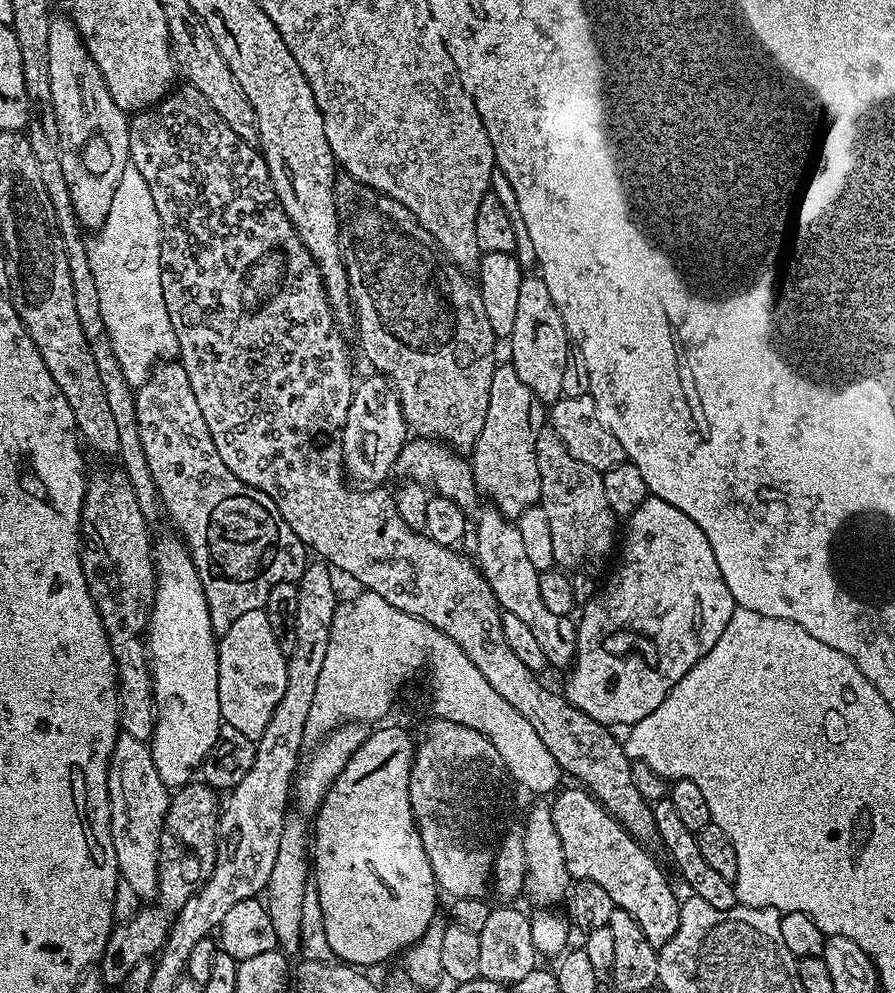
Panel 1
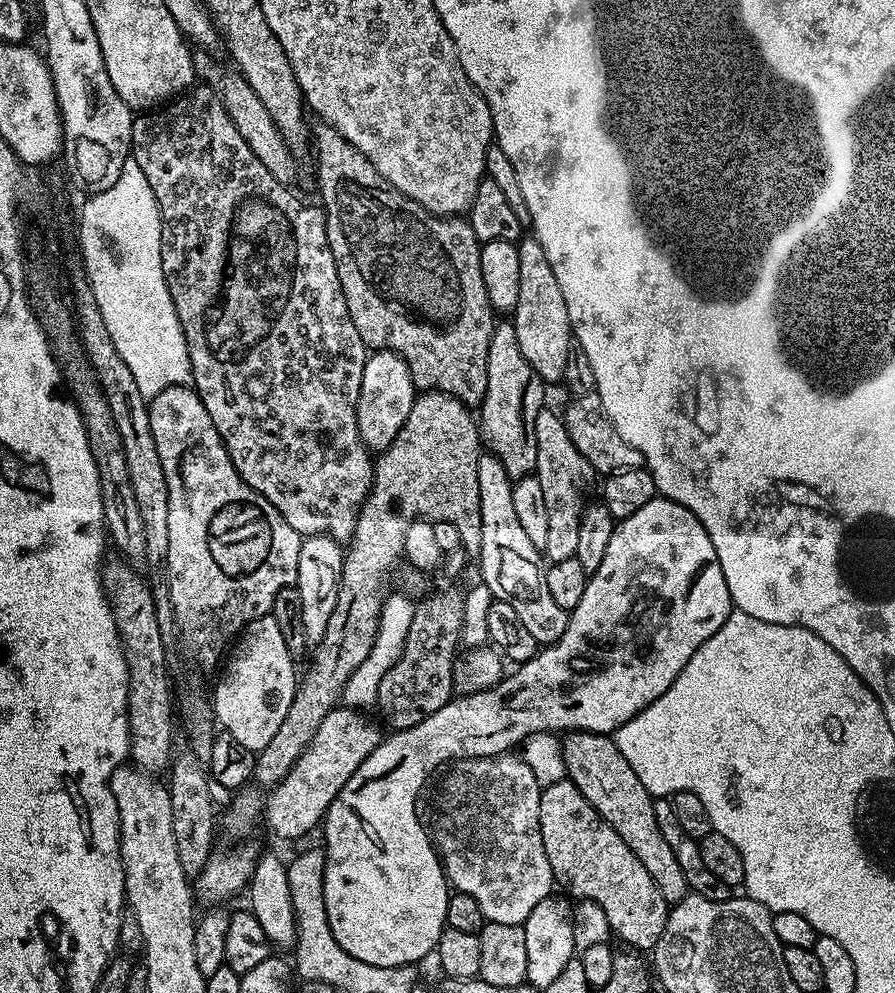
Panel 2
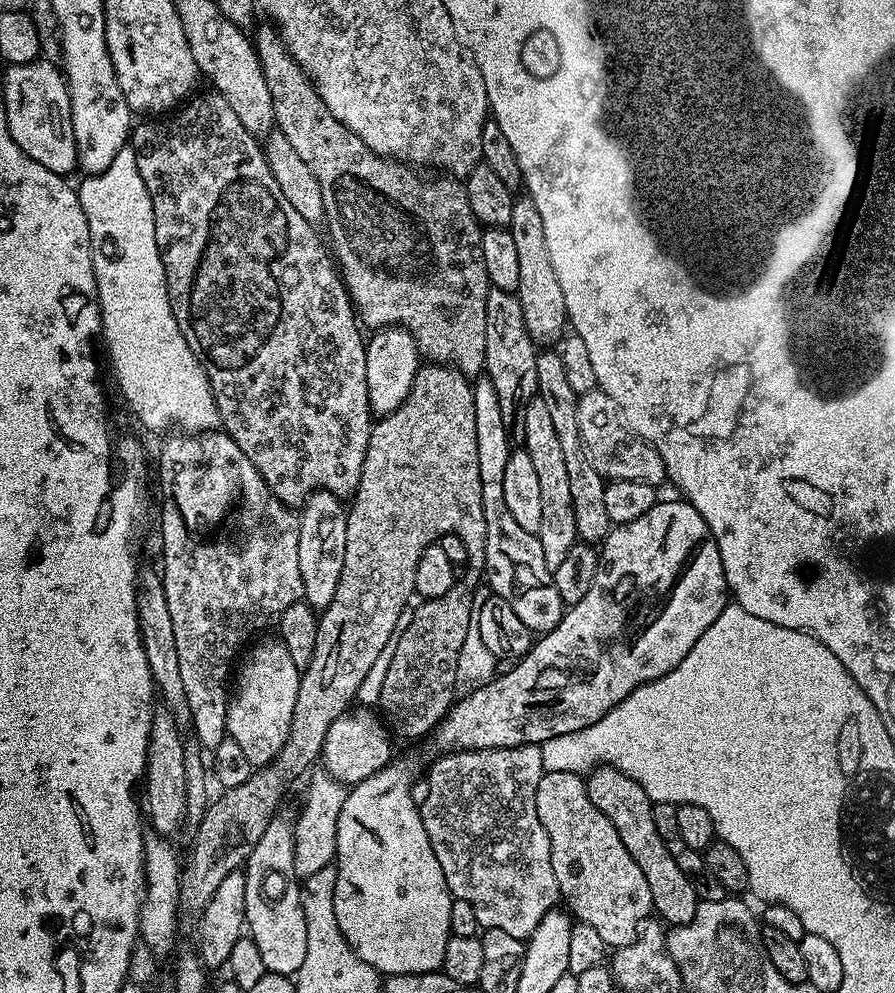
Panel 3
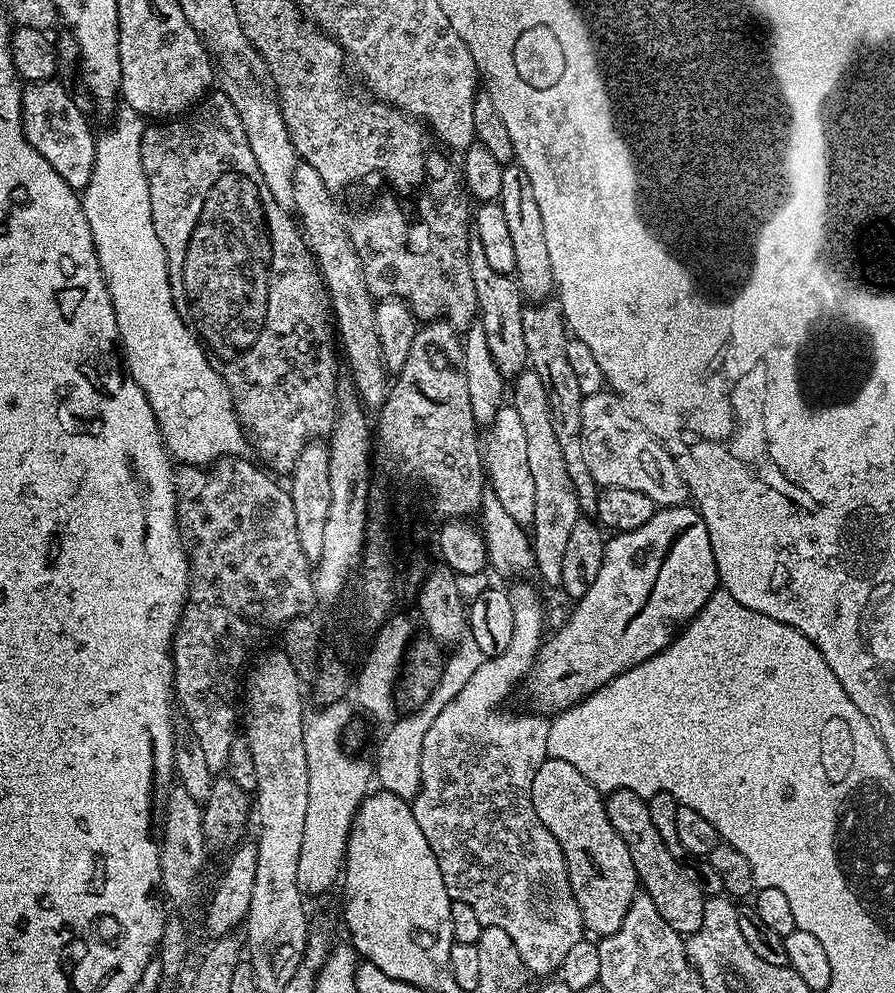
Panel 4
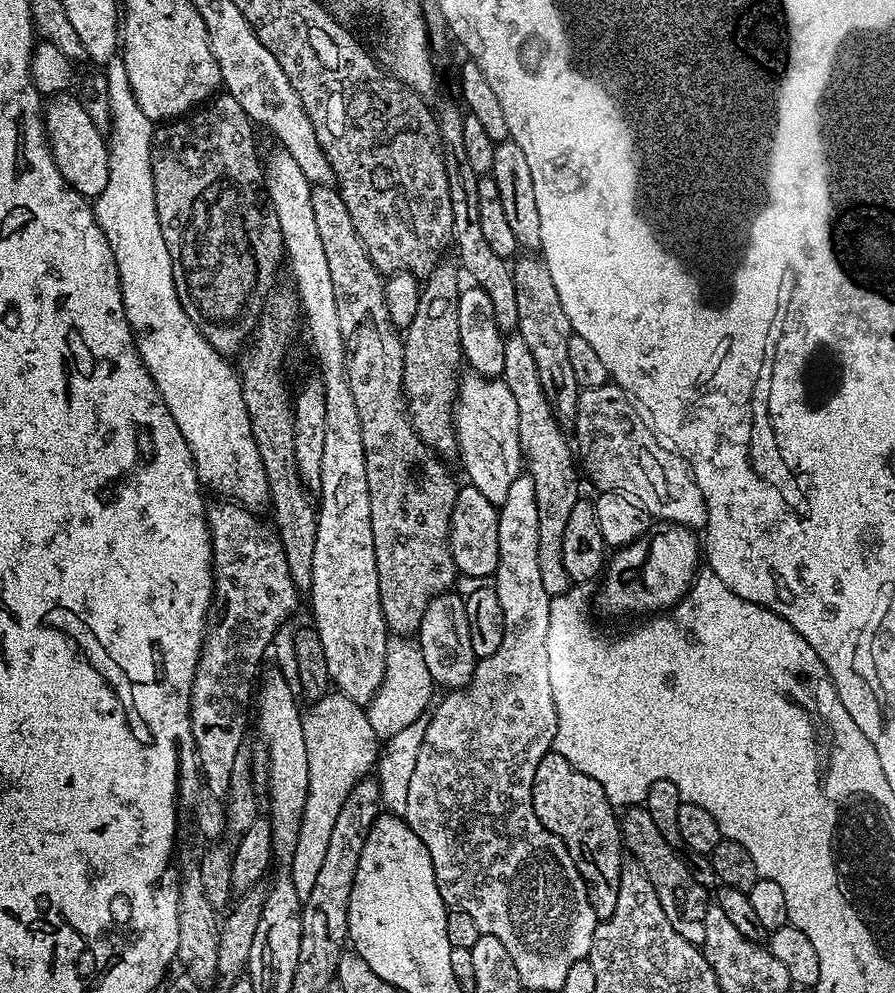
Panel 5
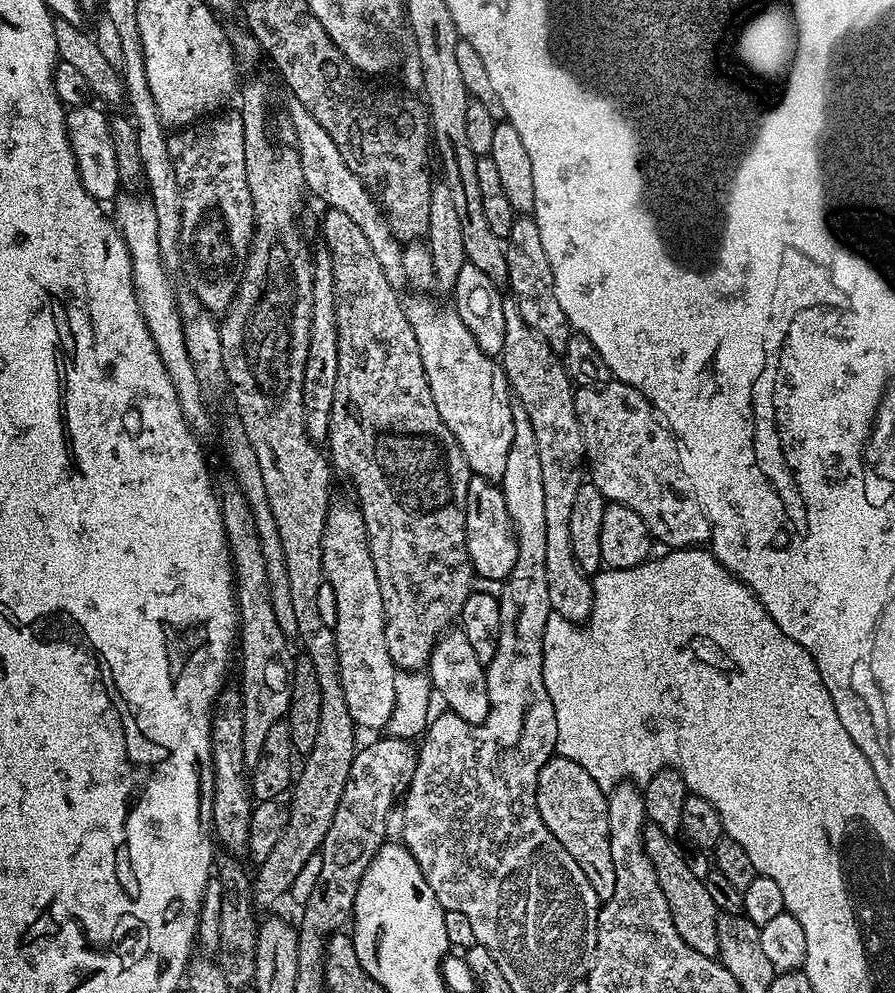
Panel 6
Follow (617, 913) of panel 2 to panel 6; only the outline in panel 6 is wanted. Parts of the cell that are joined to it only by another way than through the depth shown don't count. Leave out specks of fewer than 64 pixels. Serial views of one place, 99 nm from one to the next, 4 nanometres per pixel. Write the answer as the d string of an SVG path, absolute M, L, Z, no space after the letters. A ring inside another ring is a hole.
M554 754L538 774L536 805L550 834L554 834L554 838L570 850L570 858L582 866L582 874L586 874L596 897L602 902L608 900L614 894L614 857L610 854L608 797L598 782L594 782L578 762Z

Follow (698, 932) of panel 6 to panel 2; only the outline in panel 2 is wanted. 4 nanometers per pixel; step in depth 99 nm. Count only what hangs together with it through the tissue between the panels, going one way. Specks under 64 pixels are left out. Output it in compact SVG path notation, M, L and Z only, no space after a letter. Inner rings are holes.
M570 732L563 737L564 771L567 779L598 810L598 814L634 850L634 858L646 866L646 874L654 878L654 886L658 886L658 894L664 901L678 904L682 898L690 895L688 883L682 874L682 866L678 866L678 858L674 858L674 850L662 838L662 830L658 830L658 822L654 818L654 798L638 782L638 774L630 770L630 762L622 758L622 750L618 750L615 739L603 732Z

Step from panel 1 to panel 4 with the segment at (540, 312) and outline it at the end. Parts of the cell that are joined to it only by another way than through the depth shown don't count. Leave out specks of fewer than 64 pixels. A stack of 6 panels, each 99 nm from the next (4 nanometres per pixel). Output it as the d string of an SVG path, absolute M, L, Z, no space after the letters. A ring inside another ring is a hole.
M518 163L505 164L502 170L502 194L498 203L506 213L506 226L514 245L516 270L514 279L520 291L529 301L544 302L553 295L556 279L550 266L550 250L546 246L546 230L542 226L542 213L534 199L534 185L526 175L526 170Z

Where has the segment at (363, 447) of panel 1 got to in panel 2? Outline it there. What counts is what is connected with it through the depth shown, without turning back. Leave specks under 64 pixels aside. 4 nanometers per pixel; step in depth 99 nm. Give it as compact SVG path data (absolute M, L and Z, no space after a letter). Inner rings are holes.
M376 350L364 361L362 370L362 390L358 390L358 434L369 453L386 451L390 442L402 430L402 422L410 418L410 406L414 406L418 390L410 378L406 362L397 352Z

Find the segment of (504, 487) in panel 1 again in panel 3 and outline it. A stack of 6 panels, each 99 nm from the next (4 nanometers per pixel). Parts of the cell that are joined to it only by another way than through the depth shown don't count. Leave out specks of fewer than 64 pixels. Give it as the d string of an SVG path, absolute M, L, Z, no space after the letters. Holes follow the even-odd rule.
M489 287L486 294L486 358L484 372L492 381L494 394L498 394L502 422L509 429L520 430L524 426L524 411L529 400L537 395L538 348L526 330L522 318L522 306L515 292Z

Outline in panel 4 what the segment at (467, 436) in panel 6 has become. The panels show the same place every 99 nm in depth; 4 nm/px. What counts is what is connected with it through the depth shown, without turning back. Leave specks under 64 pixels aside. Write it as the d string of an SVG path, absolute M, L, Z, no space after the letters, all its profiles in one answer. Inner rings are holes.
M505 406L487 425L488 436L482 440L482 455L487 487L502 502L506 514L514 518L514 522L525 526L531 525L534 518L534 477L530 474L530 462L526 455L526 433L522 427L522 418L518 418L518 410Z

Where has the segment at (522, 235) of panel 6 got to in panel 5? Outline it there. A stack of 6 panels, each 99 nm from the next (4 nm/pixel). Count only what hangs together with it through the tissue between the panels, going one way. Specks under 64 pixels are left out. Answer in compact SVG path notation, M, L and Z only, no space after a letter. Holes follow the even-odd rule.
M532 254L522 256L517 257L512 264L518 311L516 330L537 363L539 380L544 392L549 393L556 420L561 428L570 430L575 427L580 397L580 387L569 358L569 342L574 333L558 297L557 287L554 286L554 280L550 278L549 268L545 266L543 259L534 258L532 256L535 255Z

